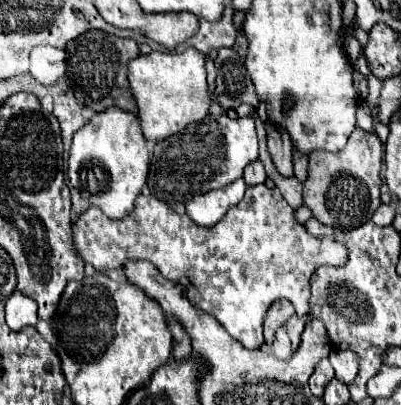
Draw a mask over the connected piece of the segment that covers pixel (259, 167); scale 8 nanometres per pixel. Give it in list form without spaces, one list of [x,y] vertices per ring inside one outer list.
[[[260,159],[252,161],[244,169],[244,181],[246,181],[246,185],[258,185],[258,183],[264,183],[266,181],[266,171],[264,171],[264,165],[262,165]]]

